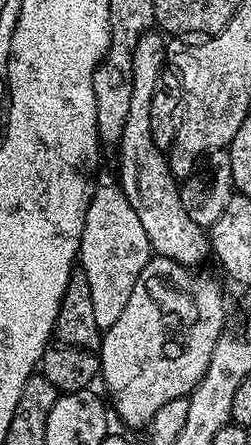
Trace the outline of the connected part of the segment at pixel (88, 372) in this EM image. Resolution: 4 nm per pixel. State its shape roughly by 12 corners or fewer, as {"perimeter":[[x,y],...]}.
{"perimeter":[[82,268],[61,295],[41,376],[60,394],[100,376],[101,330]]}

